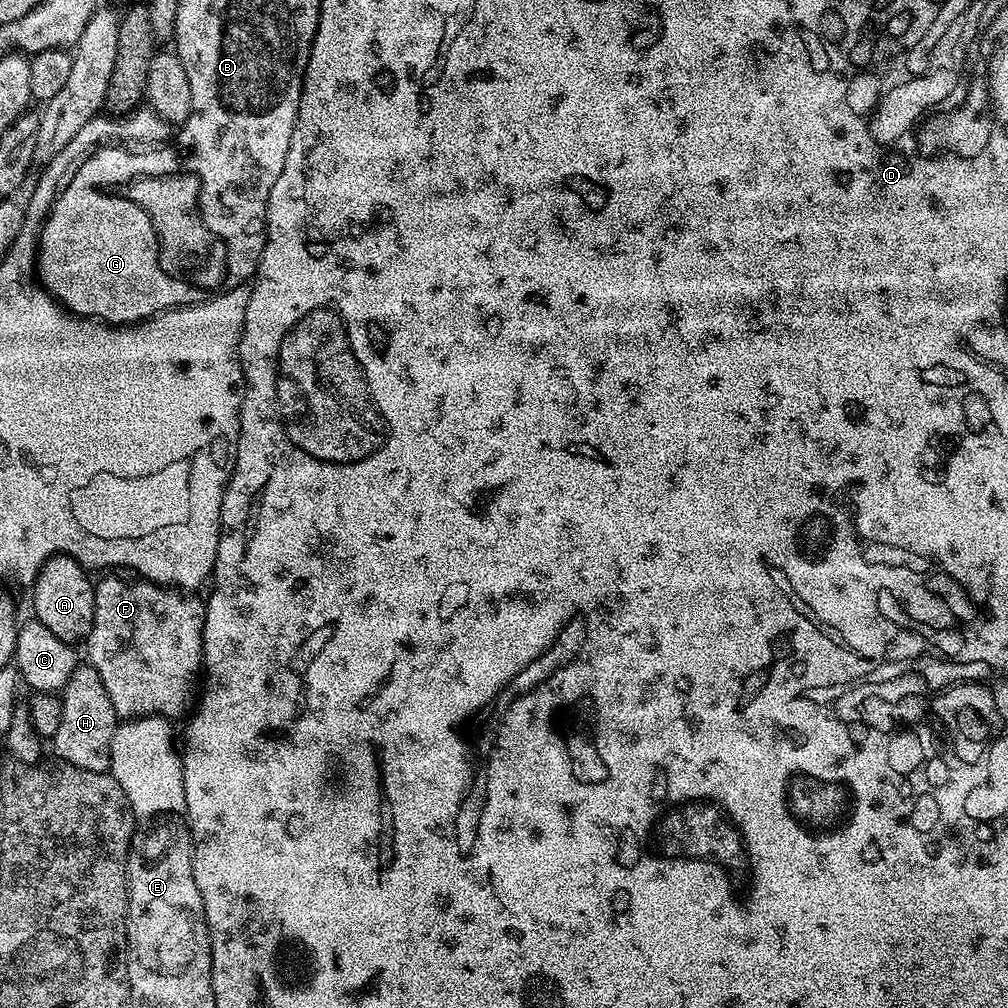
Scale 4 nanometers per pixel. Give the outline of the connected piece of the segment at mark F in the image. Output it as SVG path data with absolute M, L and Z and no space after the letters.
M108 574L105 580L97 579L94 587L96 589L96 605L94 606L94 622L92 629L86 641L88 647L87 663L91 664L94 670L102 678L102 686L106 686L106 694L110 694L110 702L114 706L117 717L135 718L138 716L167 716L177 718L184 711L187 713L194 704L194 692L192 696L192 687L197 687L198 677L202 672L202 661L204 658L204 606L205 601L199 600L196 594L189 594L184 590L173 590L167 586L151 583L143 578L133 579L133 584L128 580L119 580L119 575Z

